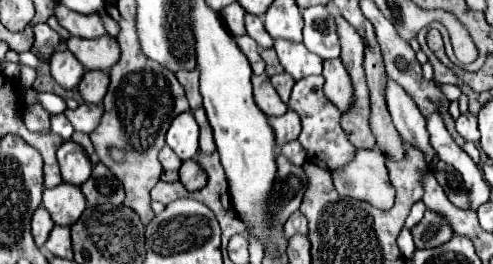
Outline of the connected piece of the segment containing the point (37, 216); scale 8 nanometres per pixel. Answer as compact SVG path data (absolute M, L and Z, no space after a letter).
M40 206L32 216L32 236L34 236L34 242L36 242L38 248L44 246L52 228L54 228L54 222L52 222L50 214L46 212L44 206Z

